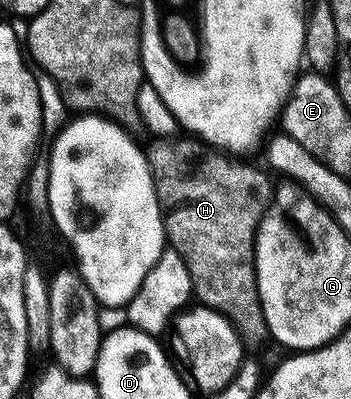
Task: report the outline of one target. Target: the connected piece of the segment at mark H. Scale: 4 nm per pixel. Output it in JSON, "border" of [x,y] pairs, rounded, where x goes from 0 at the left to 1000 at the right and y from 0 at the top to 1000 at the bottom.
{"border":[[[556,341],[493,343],[436,343],[425,366],[416,366],[422,391],[422,419],[433,424],[433,449],[439,451],[439,471],[444,489],[456,504],[456,524],[467,541],[467,581],[473,607],[487,624],[507,632],[507,642],[519,642],[519,652],[530,652],[530,672],[541,672],[541,692],[547,694],[547,734],[556,754],[575,767],[595,767],[604,777],[618,777],[647,807],[672,827],[698,870],[741,867],[755,855],[766,855],[769,840],[764,815],[758,812],[758,792],[746,782],[746,762],[735,742],[735,702],[729,699],[729,584],[749,556],[764,519],[781,504],[781,464],[729,416],[715,416],[707,406],[681,406],[681,393],[664,391],[658,383],[641,381],[635,373],[595,366],[590,356],[573,353]]]}

